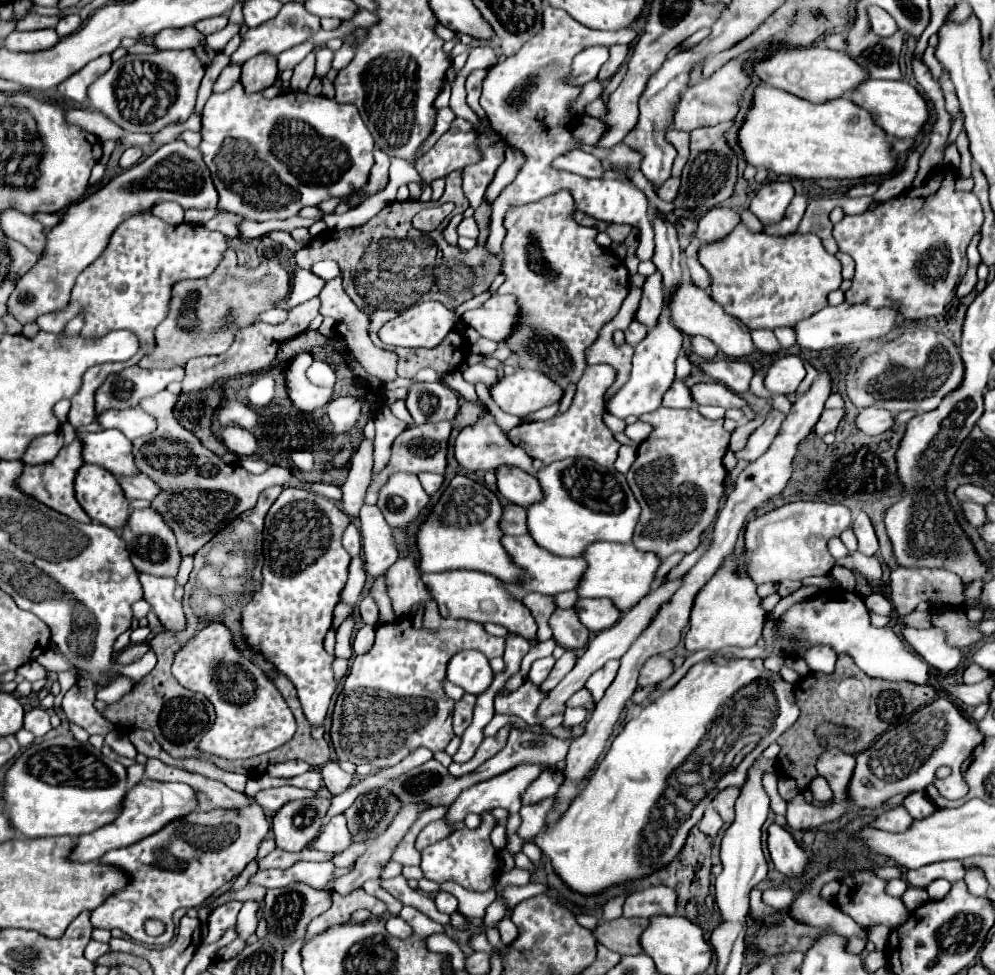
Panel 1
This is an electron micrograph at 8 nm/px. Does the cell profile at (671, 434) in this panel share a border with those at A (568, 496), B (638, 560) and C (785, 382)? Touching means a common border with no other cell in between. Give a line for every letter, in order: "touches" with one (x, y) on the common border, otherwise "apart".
A: touches (638, 504)
B: touches (647, 551)
C: apart

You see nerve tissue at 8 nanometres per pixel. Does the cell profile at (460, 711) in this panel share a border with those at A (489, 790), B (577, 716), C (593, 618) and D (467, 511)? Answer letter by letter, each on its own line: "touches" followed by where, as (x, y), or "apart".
A: apart
B: apart
C: apart
D: apart

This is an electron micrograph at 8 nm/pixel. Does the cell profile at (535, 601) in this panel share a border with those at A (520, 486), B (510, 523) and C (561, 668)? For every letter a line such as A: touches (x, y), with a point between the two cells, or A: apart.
A: apart
B: apart
C: apart

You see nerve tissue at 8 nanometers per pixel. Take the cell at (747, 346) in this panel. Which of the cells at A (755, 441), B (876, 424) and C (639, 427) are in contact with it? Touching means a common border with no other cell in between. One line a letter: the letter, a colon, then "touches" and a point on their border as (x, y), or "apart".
A: apart
B: apart
C: apart

